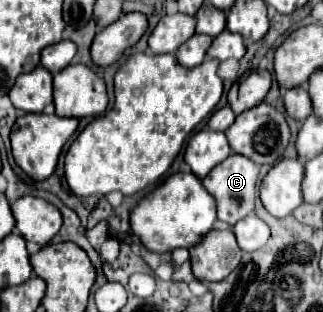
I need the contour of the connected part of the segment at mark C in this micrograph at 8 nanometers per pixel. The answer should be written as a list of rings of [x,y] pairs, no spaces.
[[[231,154],[223,164],[217,164],[205,178],[203,186],[205,190],[215,198],[217,204],[217,218],[221,222],[227,222],[233,226],[241,218],[253,212],[255,208],[255,194],[257,194],[257,178],[259,178],[259,166],[241,154]]]

